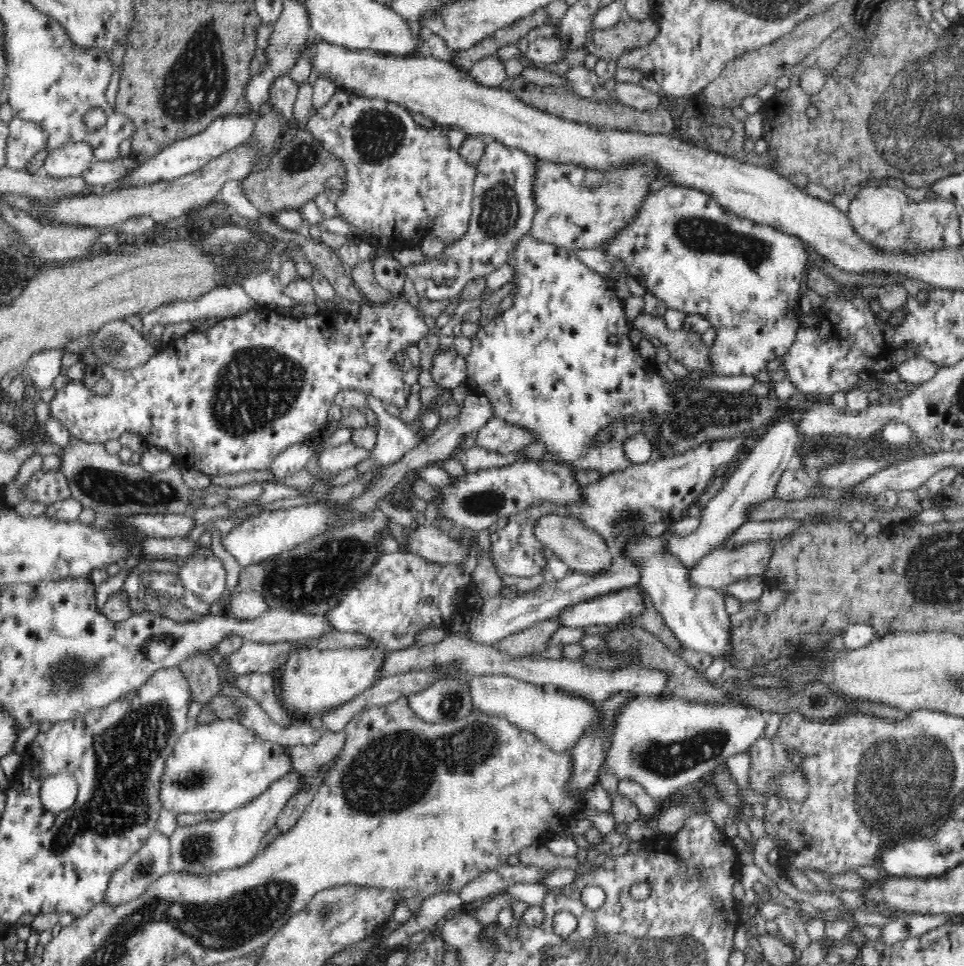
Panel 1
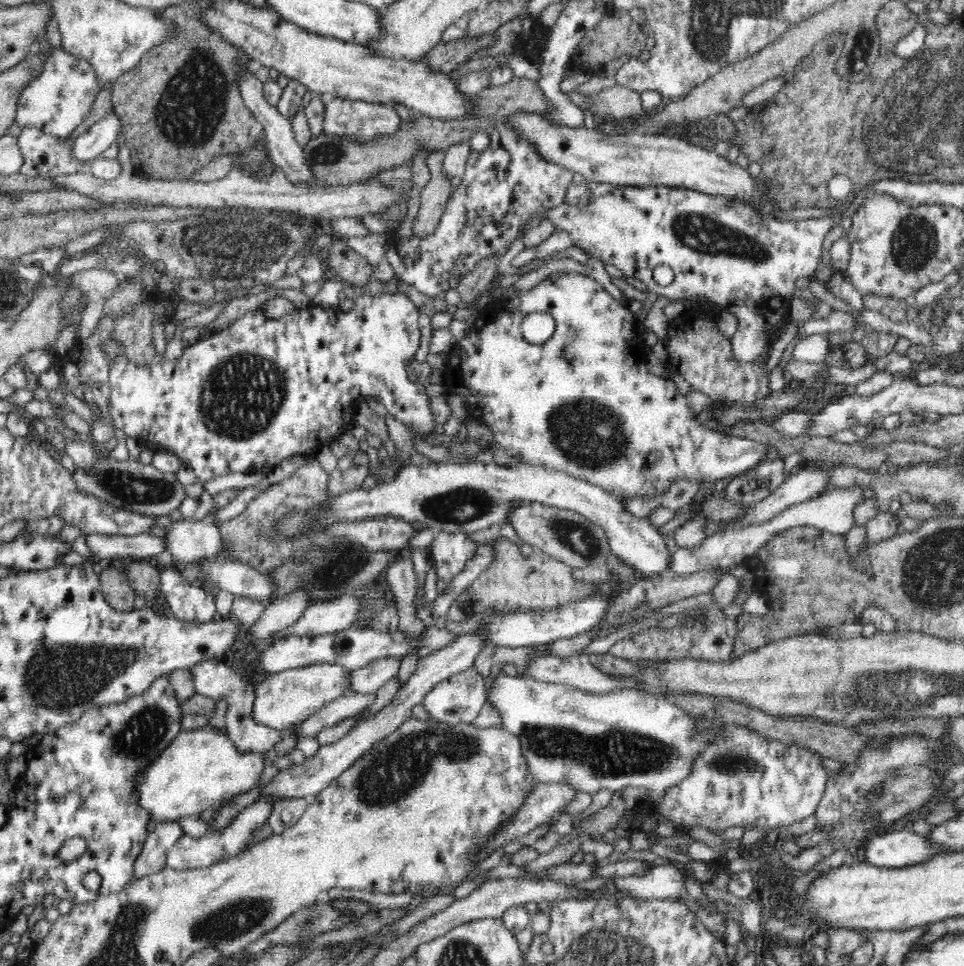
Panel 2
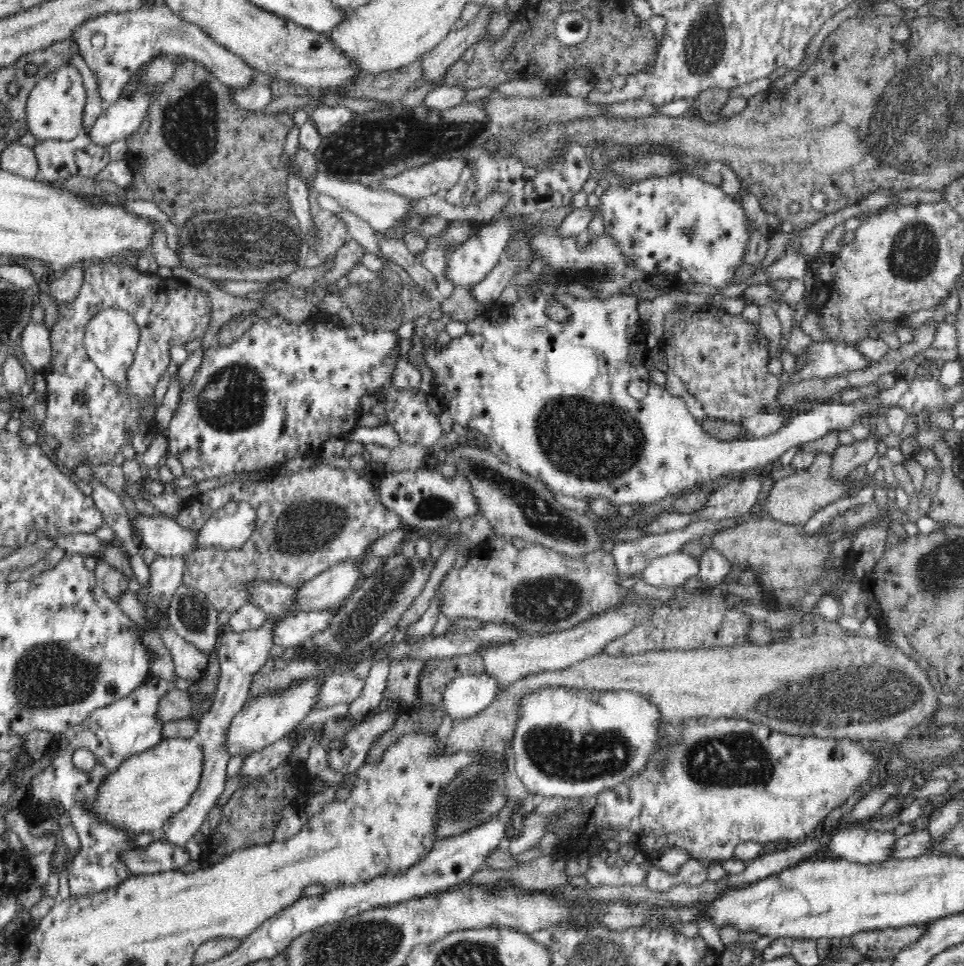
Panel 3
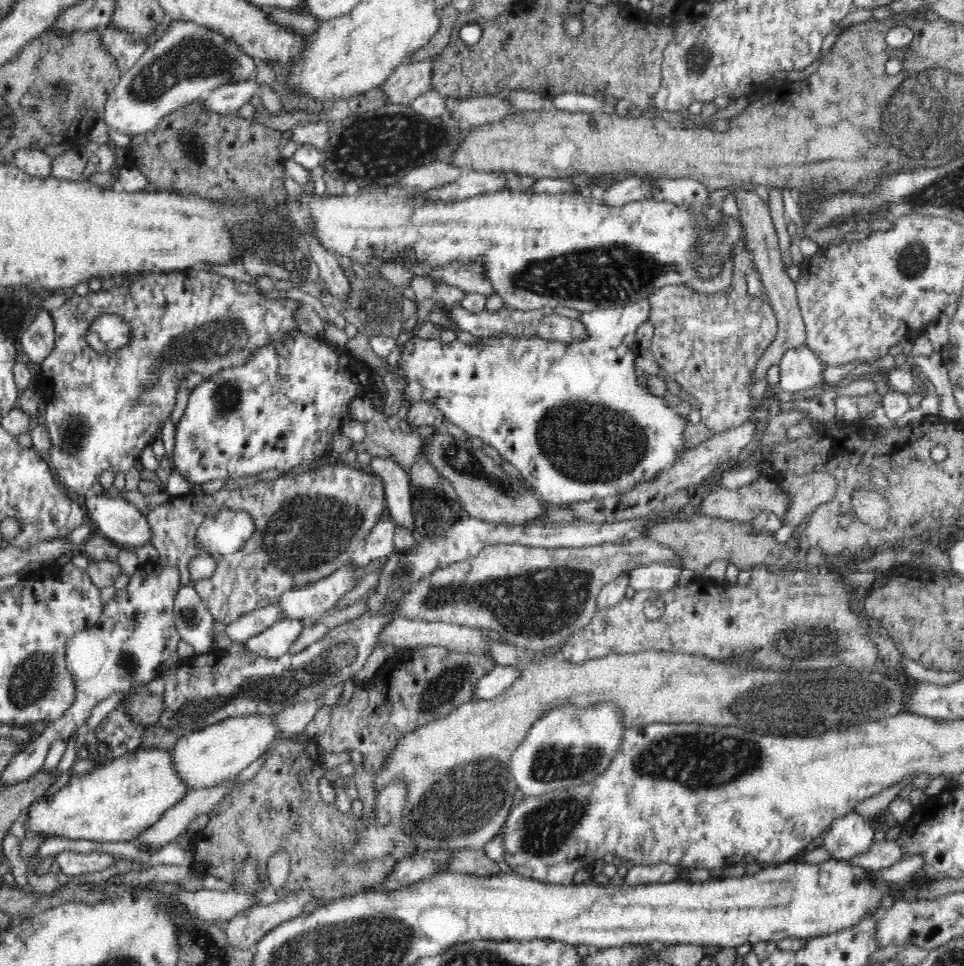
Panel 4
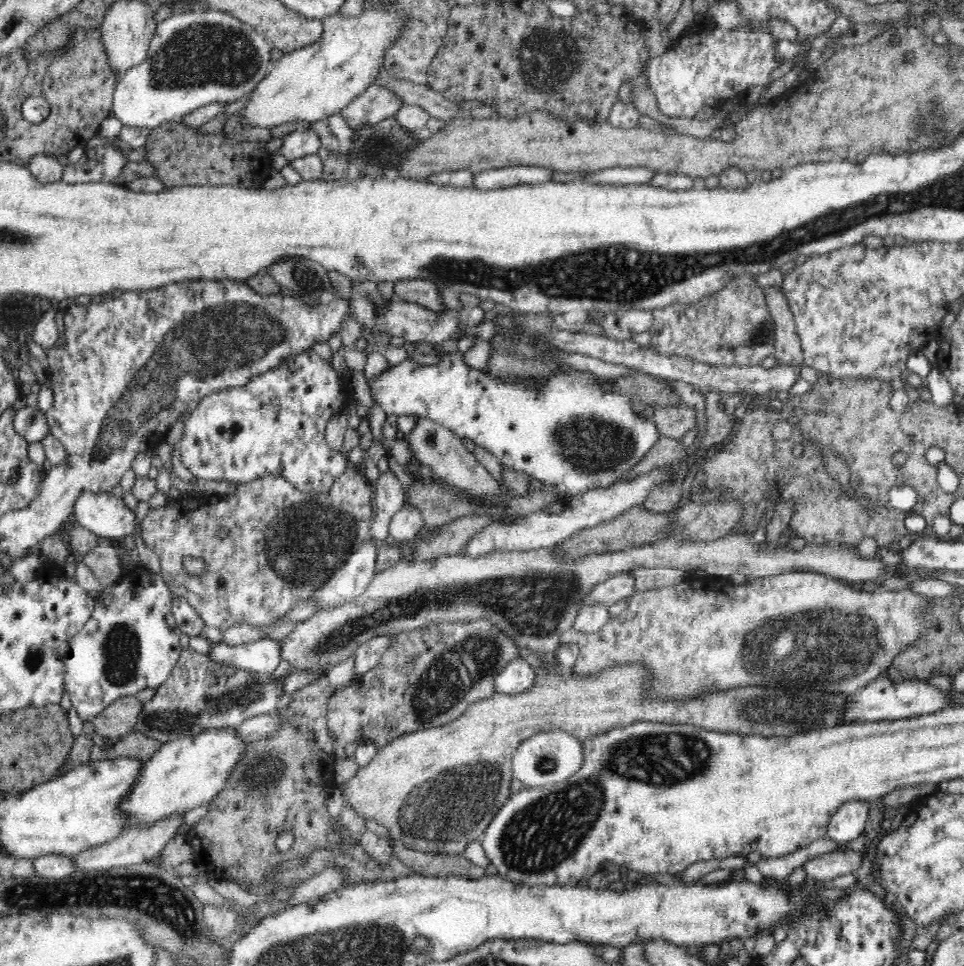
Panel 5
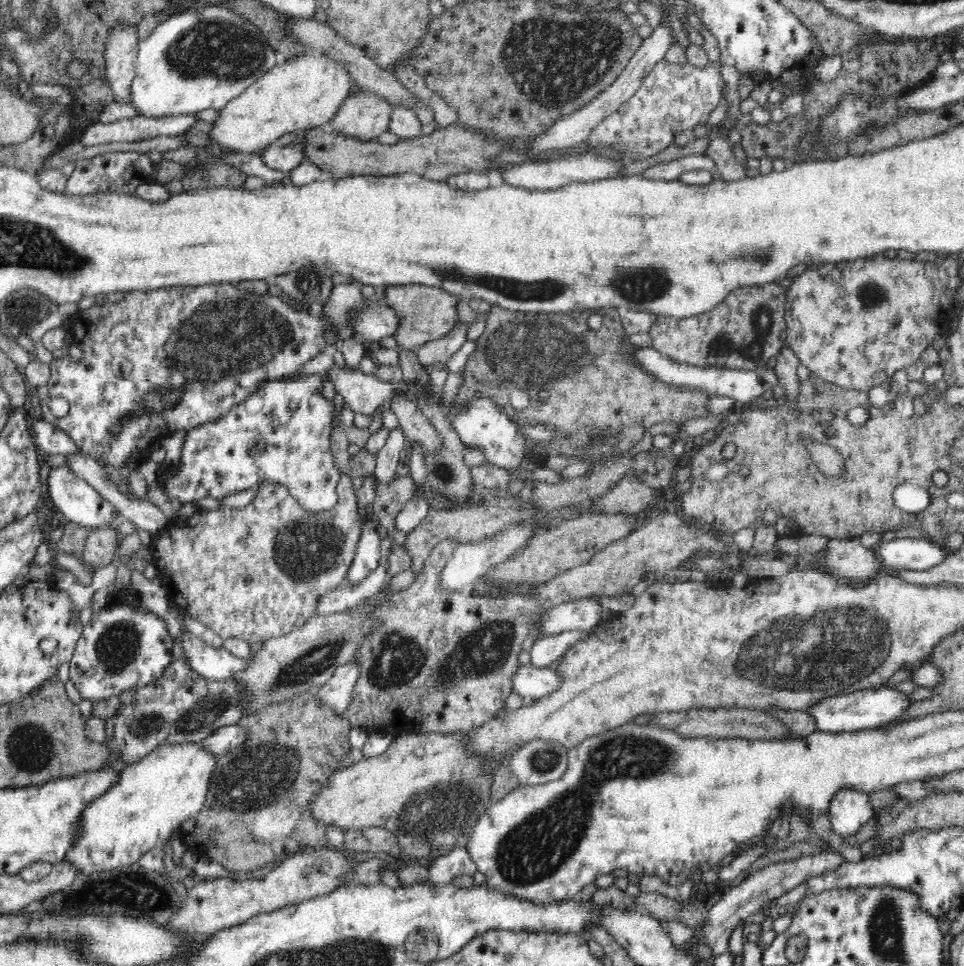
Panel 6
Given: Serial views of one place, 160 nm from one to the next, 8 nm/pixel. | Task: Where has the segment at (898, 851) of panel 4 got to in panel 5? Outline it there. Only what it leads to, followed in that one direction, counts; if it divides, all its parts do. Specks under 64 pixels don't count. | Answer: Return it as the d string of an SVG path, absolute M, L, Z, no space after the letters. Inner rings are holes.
M847 850L827 852L816 858L803 861L804 872L807 878L814 880L832 880L832 878L856 871L862 864L863 854L864 852L856 853Z

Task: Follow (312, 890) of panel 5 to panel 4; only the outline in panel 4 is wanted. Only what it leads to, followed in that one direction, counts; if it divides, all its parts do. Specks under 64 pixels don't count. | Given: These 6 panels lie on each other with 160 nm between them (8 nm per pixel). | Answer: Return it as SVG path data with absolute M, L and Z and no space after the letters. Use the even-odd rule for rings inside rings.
M300 889L277 902L249 908L244 915L236 915L225 926L226 944L239 949L253 949L269 930L302 914L304 906L315 897L310 891Z

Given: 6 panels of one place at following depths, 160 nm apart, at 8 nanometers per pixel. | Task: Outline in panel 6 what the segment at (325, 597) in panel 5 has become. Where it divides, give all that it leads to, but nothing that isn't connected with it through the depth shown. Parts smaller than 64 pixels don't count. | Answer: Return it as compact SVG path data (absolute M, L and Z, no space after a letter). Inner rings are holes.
M361 530L355 558L347 573L346 585L360 584L368 574L372 574L378 568L382 556L381 537L382 532Z

